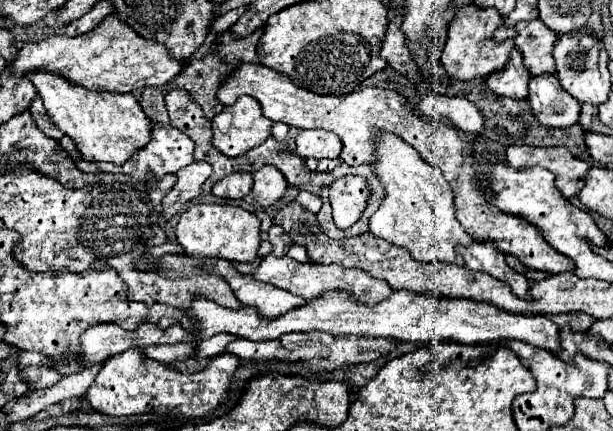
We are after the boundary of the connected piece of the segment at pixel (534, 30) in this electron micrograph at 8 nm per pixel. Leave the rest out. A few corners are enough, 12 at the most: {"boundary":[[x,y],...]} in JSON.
{"boundary":[[536,21],[516,25],[516,47],[532,77],[556,73],[558,35]]}

